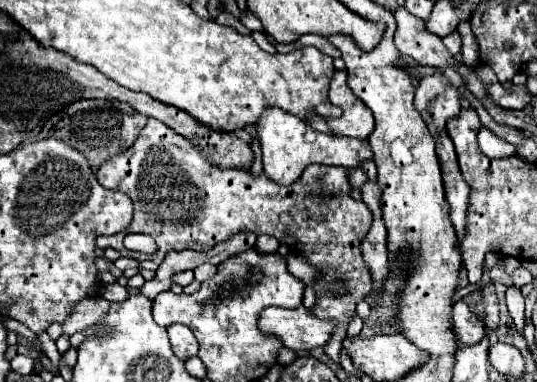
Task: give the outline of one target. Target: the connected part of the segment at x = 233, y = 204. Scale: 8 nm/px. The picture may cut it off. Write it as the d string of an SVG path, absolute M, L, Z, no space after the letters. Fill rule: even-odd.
M154 118L142 128L136 144L96 170L96 178L104 188L120 190L134 202L132 224L120 234L100 236L98 248L114 248L122 256L160 264L170 250L210 250L238 232L274 236L316 268L316 304L308 310L316 318L336 320L336 332L332 332L332 340L328 340L324 352L332 362L340 364L342 340L352 316L356 316L356 304L372 290L372 278L360 254L360 242L372 226L372 212L364 202L356 202L350 196L348 170L312 164L300 180L290 186L280 186L264 174L252 176L248 170L222 170L210 164L186 138ZM128 232L152 236L158 252L140 254L126 250L122 240ZM336 282L344 282L344 294L332 290Z

